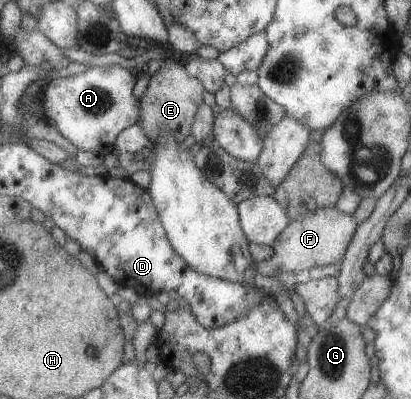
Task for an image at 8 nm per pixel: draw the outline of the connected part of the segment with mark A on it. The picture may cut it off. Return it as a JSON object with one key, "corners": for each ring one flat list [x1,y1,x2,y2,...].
{"corners":[[91,66,85,72,69,77,57,77,56,74,43,82,43,120,54,125,63,137,69,139,78,151,92,151,99,156,105,156,115,151,117,136,125,128,137,124,140,117,140,99,134,94,136,84,135,75,125,66]]}

